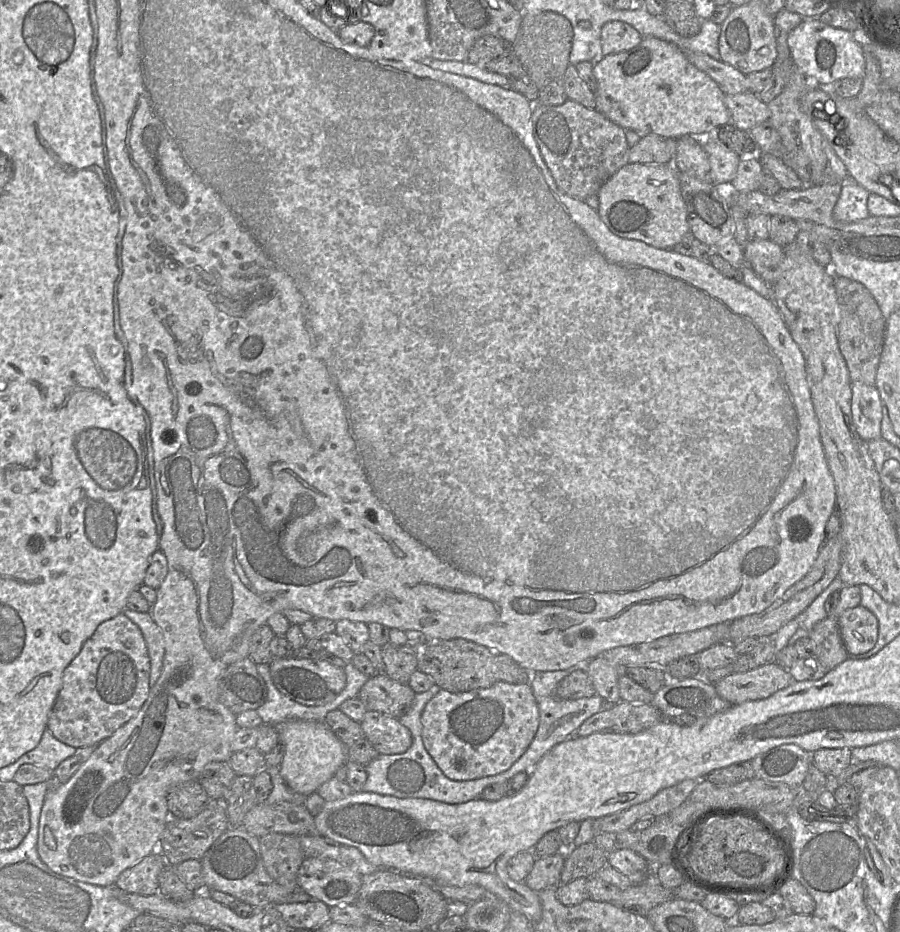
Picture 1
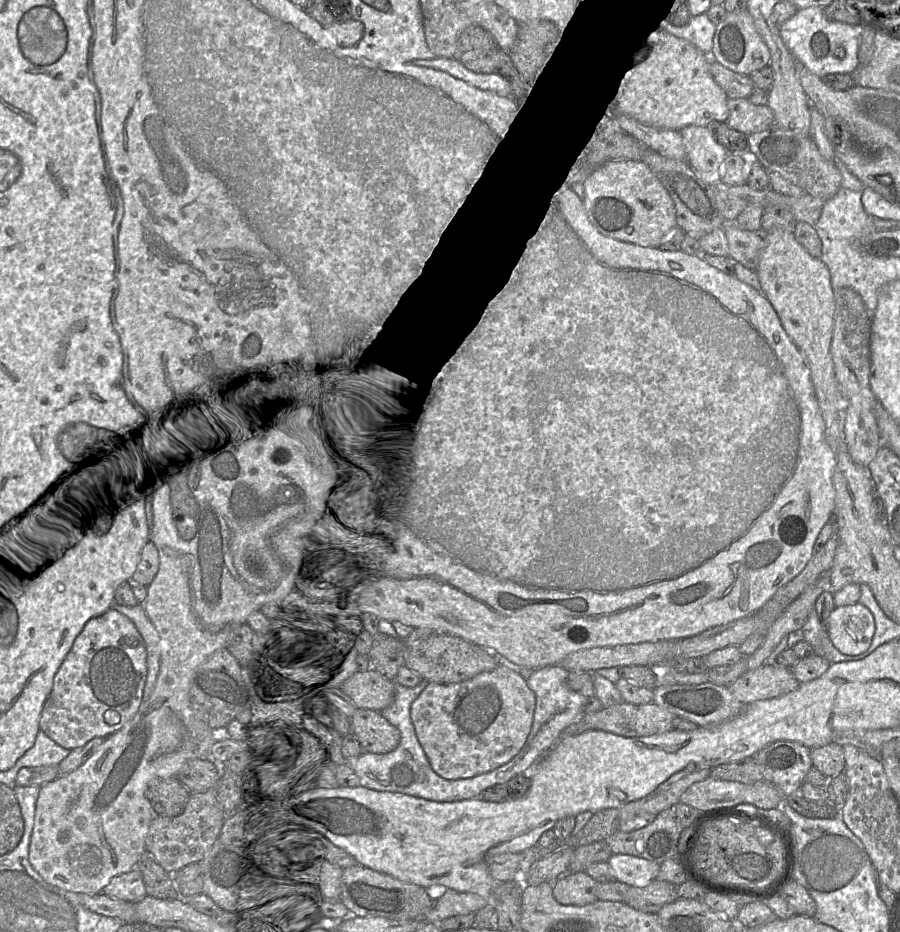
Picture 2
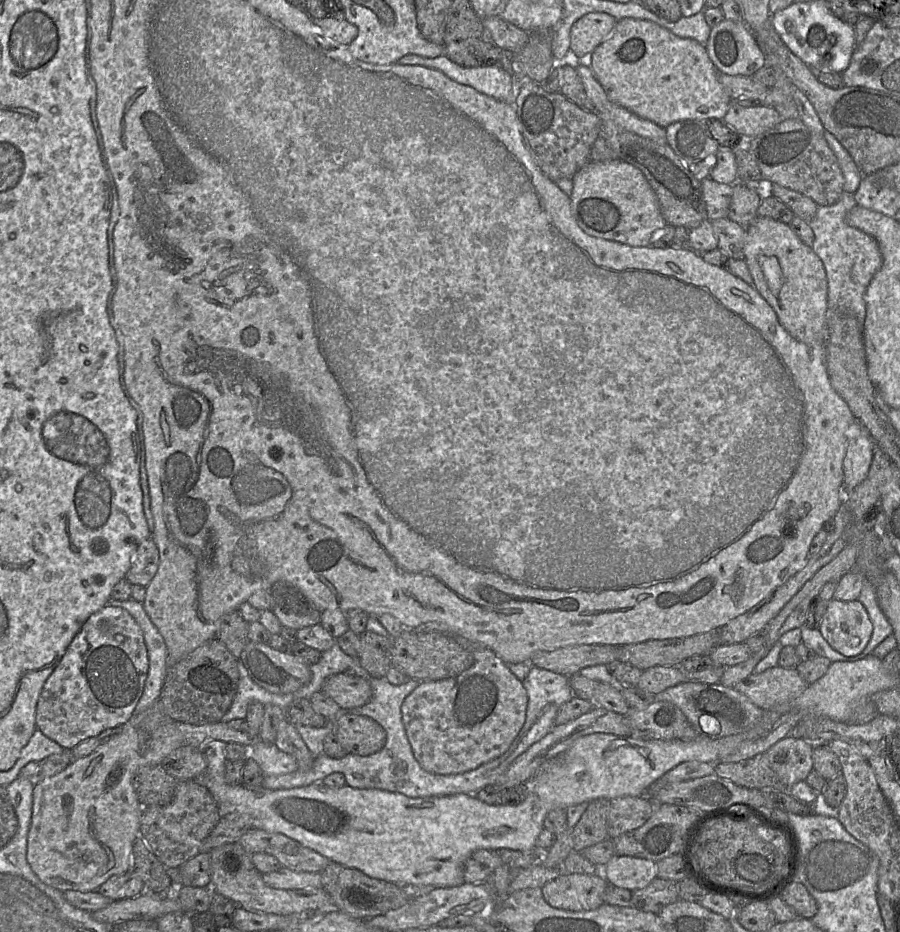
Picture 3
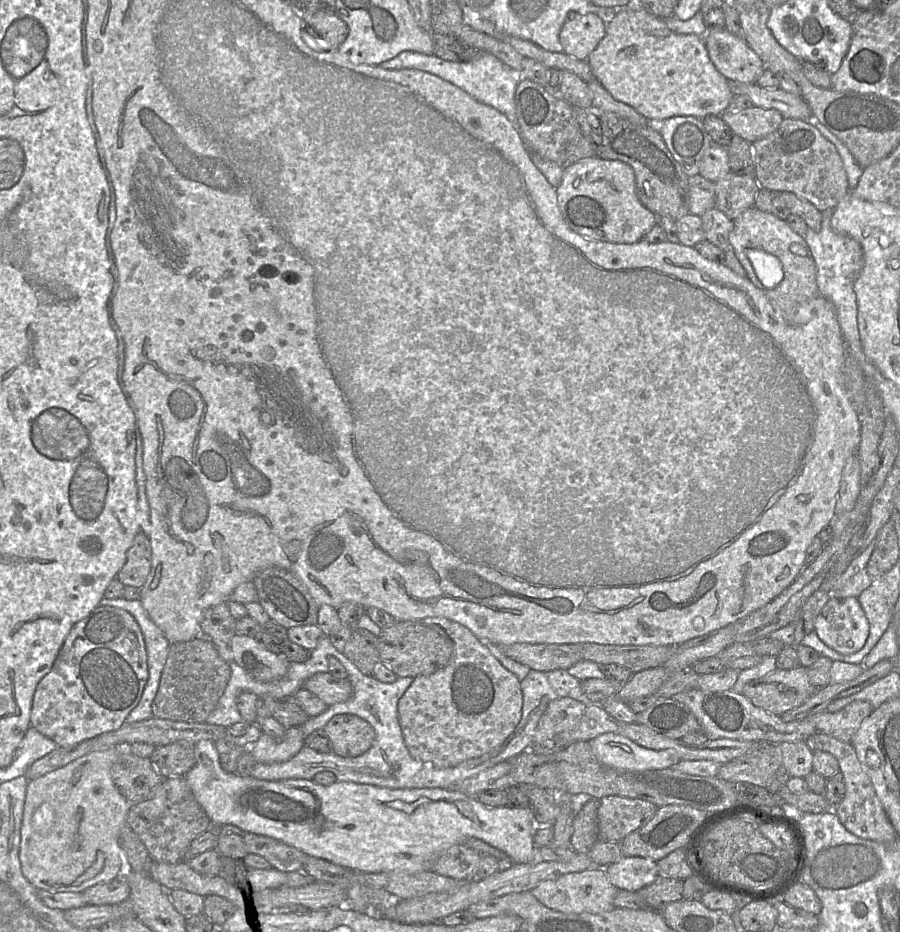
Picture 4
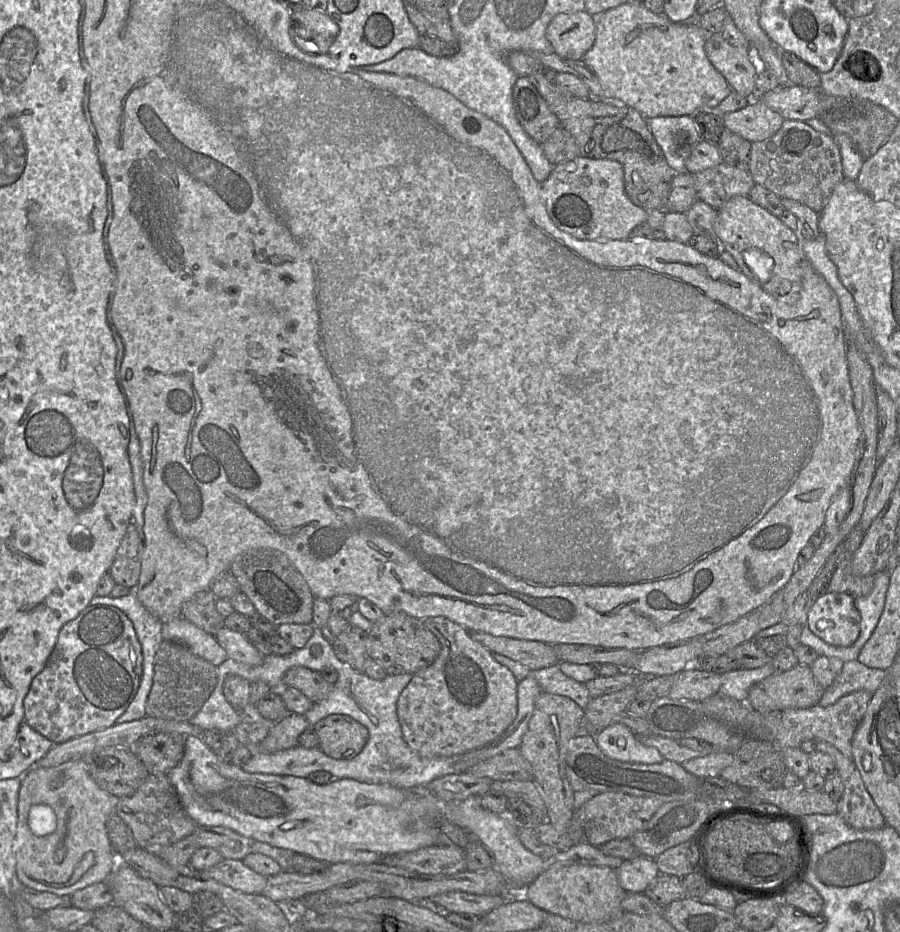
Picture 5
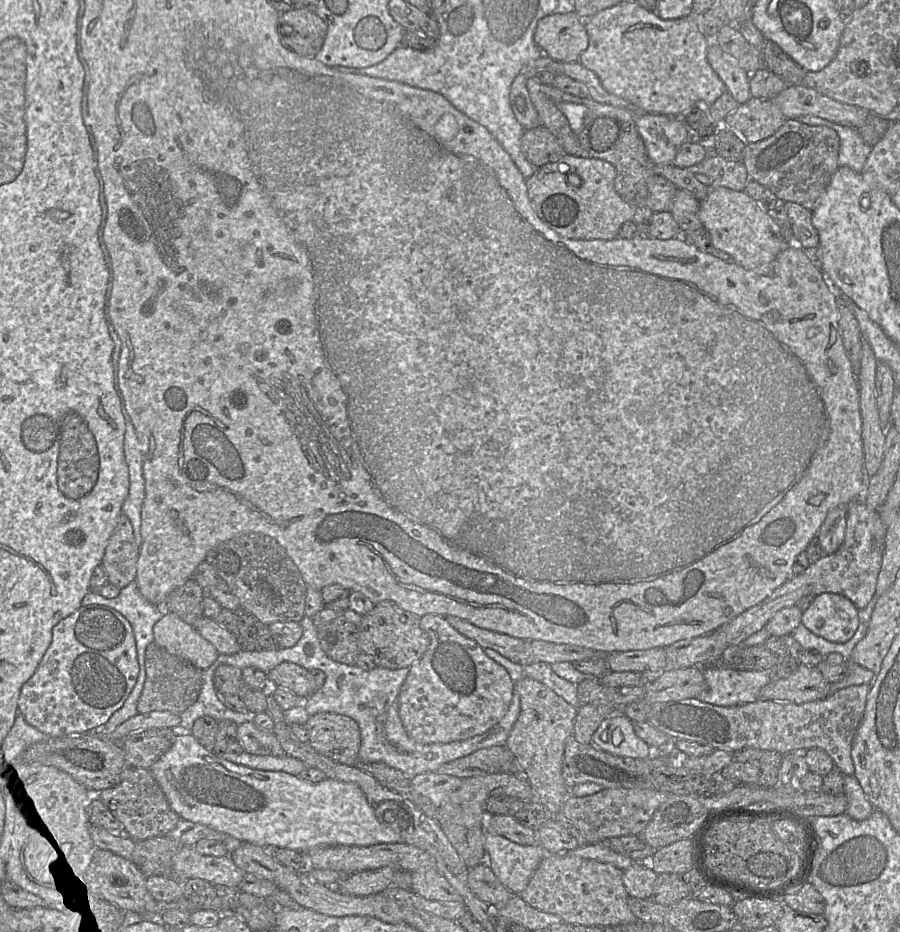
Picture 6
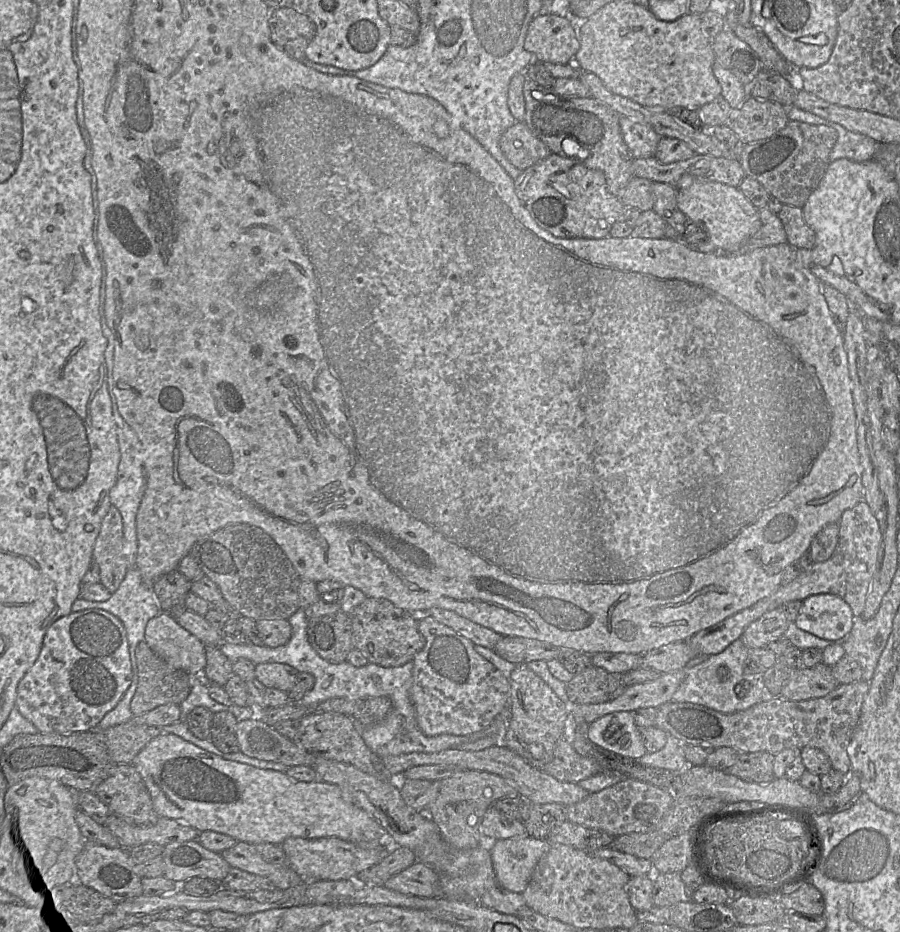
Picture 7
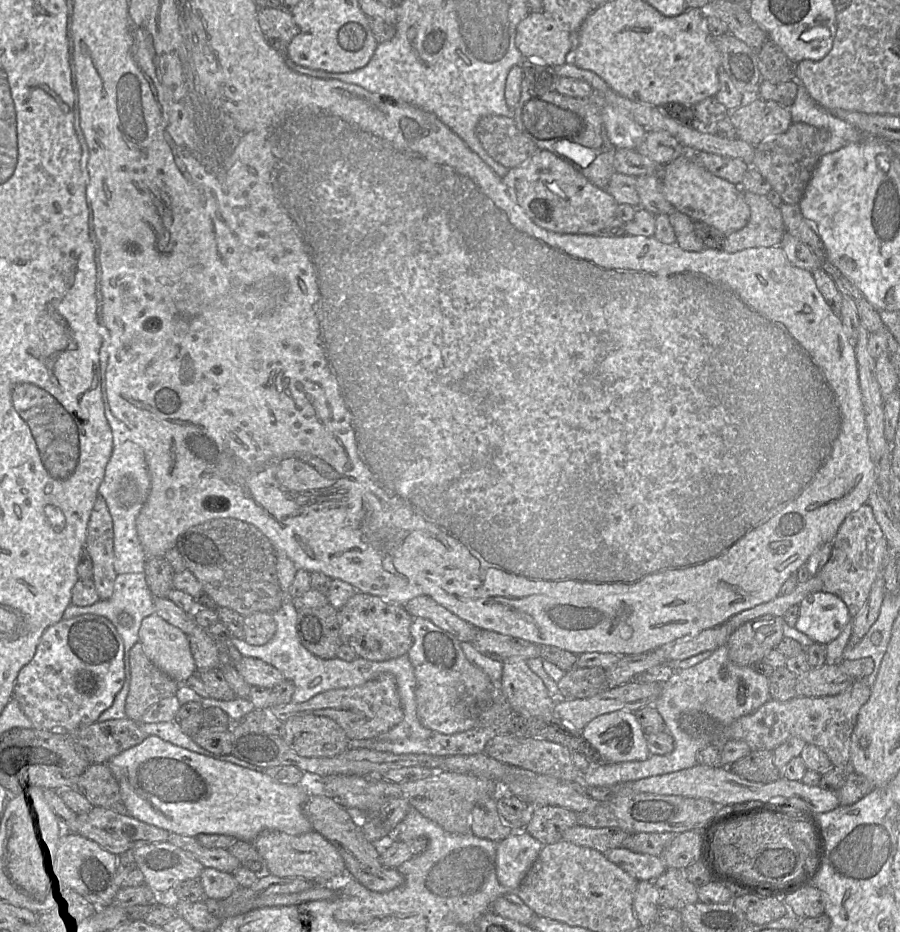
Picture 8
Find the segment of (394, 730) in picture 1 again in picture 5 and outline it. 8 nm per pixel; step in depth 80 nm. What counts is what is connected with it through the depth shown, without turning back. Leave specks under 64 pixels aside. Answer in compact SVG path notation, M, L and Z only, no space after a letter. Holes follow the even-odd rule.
M329 715L318 721L312 729L318 736L318 748L337 760L355 758L369 739L368 729L347 715Z

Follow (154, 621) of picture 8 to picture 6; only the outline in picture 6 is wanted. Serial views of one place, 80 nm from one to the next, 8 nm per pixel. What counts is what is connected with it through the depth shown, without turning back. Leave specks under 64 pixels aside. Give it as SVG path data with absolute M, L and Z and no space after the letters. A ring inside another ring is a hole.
M165 612L153 628L154 643L205 671L219 657L216 648L191 625Z

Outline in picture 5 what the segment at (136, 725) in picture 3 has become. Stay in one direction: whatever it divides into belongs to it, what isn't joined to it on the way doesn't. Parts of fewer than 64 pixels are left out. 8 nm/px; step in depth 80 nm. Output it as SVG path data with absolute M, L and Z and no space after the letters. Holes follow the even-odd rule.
M80 759L54 767L32 767L22 777L13 845L17 877L24 888L70 896L91 884L106 881L113 870L115 852L106 822L115 813L118 801L118 797L97 785Z

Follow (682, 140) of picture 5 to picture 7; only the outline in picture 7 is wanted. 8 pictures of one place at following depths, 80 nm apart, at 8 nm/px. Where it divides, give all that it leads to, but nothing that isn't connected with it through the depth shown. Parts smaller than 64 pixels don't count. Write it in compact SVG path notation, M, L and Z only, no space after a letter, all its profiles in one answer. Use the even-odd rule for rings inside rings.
M625 116L620 117L619 124L624 142L634 158L655 156L661 135L647 125Z

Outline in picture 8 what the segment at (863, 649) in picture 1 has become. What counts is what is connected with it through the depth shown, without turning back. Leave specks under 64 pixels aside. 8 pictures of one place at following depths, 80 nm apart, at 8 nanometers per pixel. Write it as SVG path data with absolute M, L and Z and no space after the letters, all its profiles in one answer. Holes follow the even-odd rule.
M813 592L799 603L799 617L794 626L814 643L826 645L836 639L852 621L845 602L832 593Z

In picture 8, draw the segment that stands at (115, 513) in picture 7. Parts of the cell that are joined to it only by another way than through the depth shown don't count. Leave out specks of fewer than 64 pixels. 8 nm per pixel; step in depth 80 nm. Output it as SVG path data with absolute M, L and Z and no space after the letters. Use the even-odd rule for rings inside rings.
M99 494L88 522L86 551L93 562L93 577L100 600L114 592L117 573L114 568L113 520L104 498Z

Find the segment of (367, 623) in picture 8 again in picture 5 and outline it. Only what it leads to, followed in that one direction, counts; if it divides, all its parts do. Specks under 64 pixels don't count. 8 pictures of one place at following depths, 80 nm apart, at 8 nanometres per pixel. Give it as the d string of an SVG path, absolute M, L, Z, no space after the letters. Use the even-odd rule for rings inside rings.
M404 612L387 614L382 620L375 622L367 633L368 656L390 675L413 675L425 669L436 660L441 649L438 638L425 627L423 621Z

